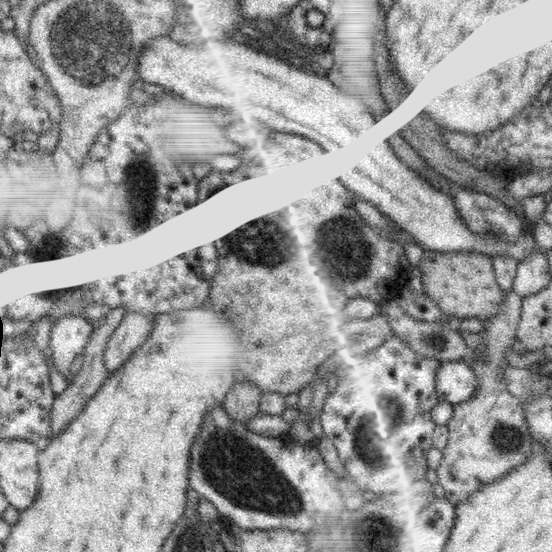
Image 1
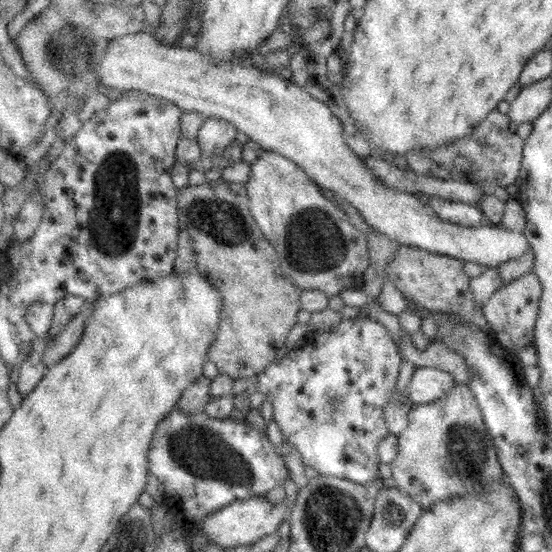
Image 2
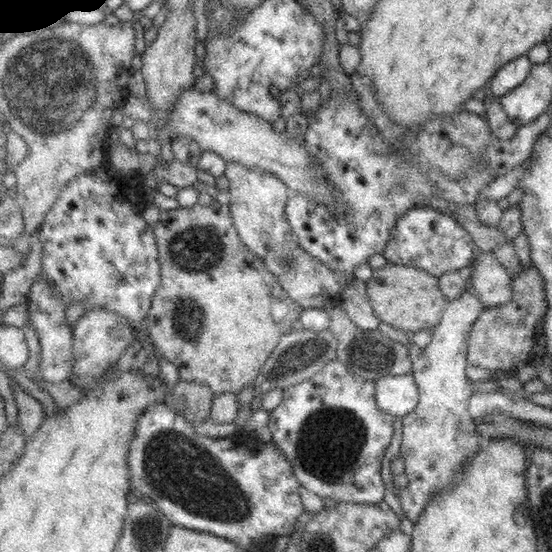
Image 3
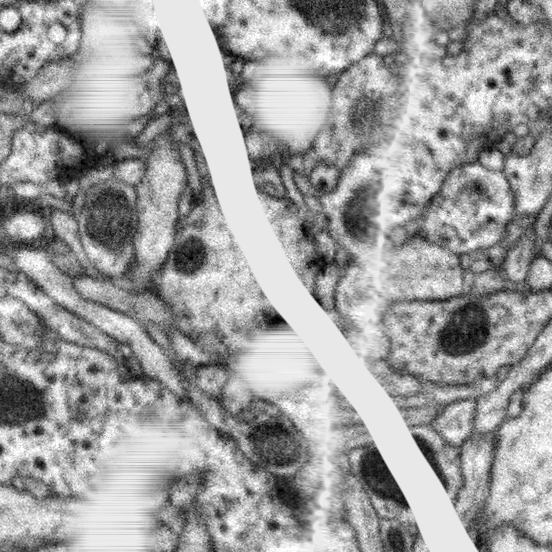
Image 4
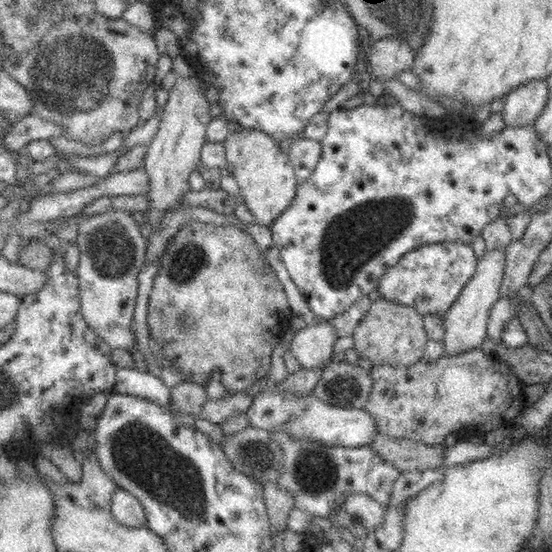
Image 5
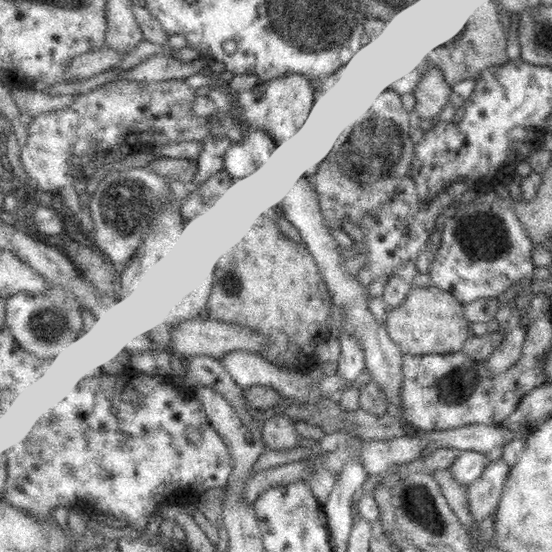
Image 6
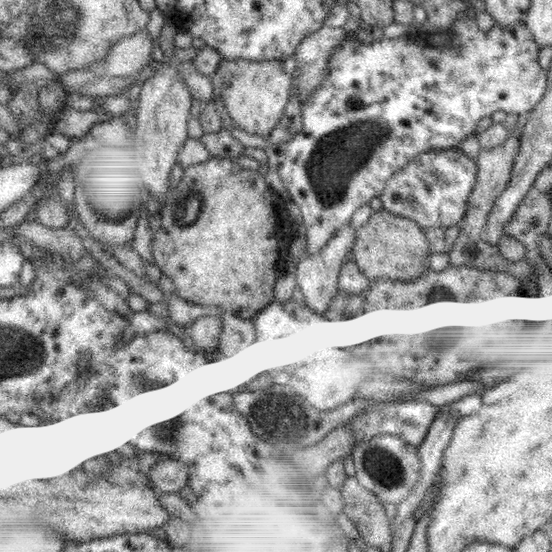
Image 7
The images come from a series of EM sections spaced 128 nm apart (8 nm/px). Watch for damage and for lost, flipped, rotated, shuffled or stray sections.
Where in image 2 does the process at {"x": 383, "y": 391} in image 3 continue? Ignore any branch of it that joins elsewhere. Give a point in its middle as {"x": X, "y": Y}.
{"x": 426, "y": 386}

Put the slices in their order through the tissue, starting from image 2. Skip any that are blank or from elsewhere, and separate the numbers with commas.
2, 1, 3, 5, 7, 4, 6

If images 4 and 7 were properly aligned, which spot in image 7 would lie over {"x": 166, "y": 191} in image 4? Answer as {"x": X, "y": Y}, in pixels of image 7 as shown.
{"x": 164, "y": 149}

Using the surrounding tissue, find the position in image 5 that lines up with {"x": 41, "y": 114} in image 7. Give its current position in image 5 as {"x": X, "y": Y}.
{"x": 51, "y": 162}

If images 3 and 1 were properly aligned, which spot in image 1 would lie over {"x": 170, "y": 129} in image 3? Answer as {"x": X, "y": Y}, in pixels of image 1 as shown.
{"x": 217, "y": 94}

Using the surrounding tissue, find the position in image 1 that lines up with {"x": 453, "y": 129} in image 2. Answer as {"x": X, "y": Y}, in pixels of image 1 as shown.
{"x": 488, "y": 134}

